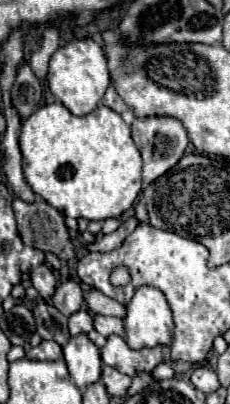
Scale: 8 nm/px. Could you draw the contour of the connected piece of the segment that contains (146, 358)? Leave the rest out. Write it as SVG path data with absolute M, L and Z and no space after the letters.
M110 335L106 345L100 351L102 361L130 377L138 375L140 371L150 371L154 363L154 351L144 347L140 351L134 351L126 345L126 341L120 335Z

